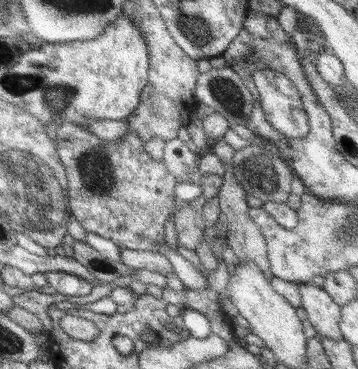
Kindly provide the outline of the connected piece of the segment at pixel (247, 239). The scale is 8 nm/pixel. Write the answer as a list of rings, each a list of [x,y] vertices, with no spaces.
[[[218,139],[218,141],[212,146],[212,154],[216,154],[223,163],[225,163],[225,176],[222,186],[220,186],[220,191],[218,191],[218,202],[220,203],[220,214],[218,223],[226,223],[227,224],[227,233],[226,240],[228,246],[232,248],[234,254],[238,257],[238,260],[242,262],[248,262],[248,260],[252,260],[258,268],[260,268],[260,272],[266,280],[271,280],[273,275],[271,274],[269,260],[267,258],[267,244],[260,230],[259,226],[256,226],[255,222],[252,222],[252,219],[249,216],[250,206],[248,206],[246,202],[246,190],[242,188],[242,184],[234,178],[234,174],[232,174],[232,157],[234,157],[234,153],[236,150],[234,148],[230,148],[226,142],[222,139]]]

